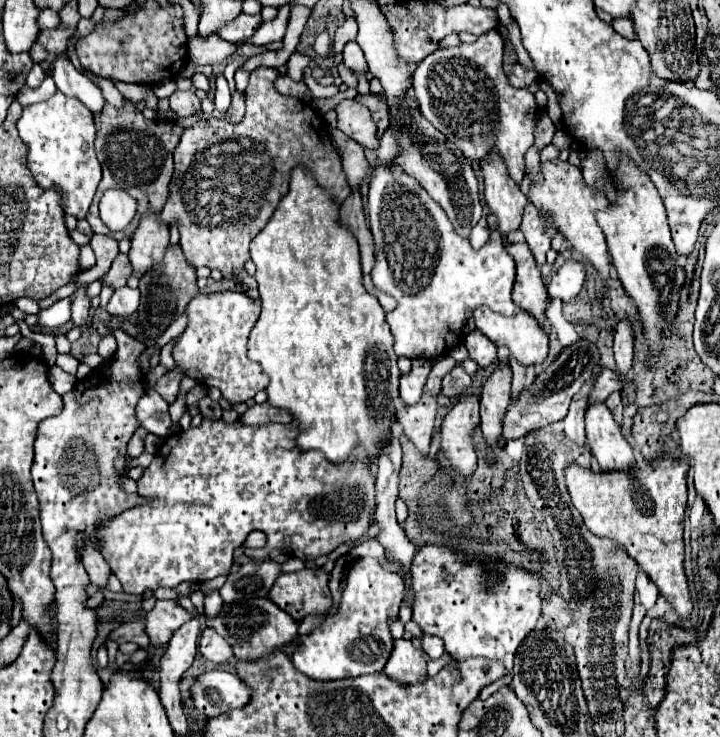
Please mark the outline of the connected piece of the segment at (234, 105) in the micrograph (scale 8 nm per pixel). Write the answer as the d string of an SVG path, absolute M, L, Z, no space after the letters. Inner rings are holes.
M233 93L233 101L231 101L231 107L227 109L227 115L231 117L231 121L241 121L245 113L245 101L243 101L243 93Z

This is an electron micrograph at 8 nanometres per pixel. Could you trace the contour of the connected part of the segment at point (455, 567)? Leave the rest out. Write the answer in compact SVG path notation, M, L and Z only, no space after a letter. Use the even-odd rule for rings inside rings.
M431 545L421 547L415 553L411 575L417 593L413 619L423 633L439 637L445 643L445 651L457 661L487 657L505 663L503 667L507 673L499 681L487 685L479 693L479 699L487 699L497 689L509 685L513 657L541 613L539 579L529 571L507 567L497 561L473 561L471 565L465 565L459 553Z

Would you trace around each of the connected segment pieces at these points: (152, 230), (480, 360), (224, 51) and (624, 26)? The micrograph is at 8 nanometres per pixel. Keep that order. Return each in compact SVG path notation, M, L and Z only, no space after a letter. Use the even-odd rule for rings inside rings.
M145 215L131 237L129 261L133 265L133 271L137 275L143 275L147 269L159 265L159 261L163 261L163 253L167 253L167 247L169 227L165 223L159 223L159 215Z
M477 329L471 331L471 333L465 337L465 347L467 347L469 357L471 357L479 367L489 367L491 363L497 361L497 347L495 347L483 333L479 333Z
M197 35L189 41L189 61L195 65L215 65L227 61L233 53L237 53L239 47L241 43L223 41L219 35L207 39Z
M613 19L611 25L613 25L615 31L617 31L619 35L623 35L625 39L635 39L635 27L633 27L633 23L631 23L629 19Z

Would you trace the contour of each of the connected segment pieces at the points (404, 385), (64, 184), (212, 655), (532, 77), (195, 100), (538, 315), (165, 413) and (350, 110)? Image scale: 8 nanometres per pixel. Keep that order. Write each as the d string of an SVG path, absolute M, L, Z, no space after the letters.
M415 361L413 363L413 369L411 373L407 375L401 375L401 399L405 405L417 405L419 399L421 399L421 393L423 393L423 385L425 385L425 379L431 371L433 363L431 361Z
M57 91L49 101L23 107L23 115L17 121L17 129L19 129L21 141L27 145L27 167L33 173L37 185L41 189L55 189L57 193L61 191L61 205L65 215L73 215L75 219L85 219L89 205L93 201L93 195L97 191L97 185L101 181L101 165L93 149L93 141L95 141L93 115L81 105L81 101L71 99L61 91Z
M207 627L201 633L199 639L199 653L213 663L227 663L233 659L233 649L231 645L227 645L227 641L223 637L219 637L219 633L215 633L215 629Z
M515 61L515 63L511 63L511 73L507 75L507 79L513 87L529 87L531 83L539 81L539 73L535 69L527 69L519 61Z
M175 91L171 97L171 111L177 115L177 117L189 117L189 115L195 115L199 109L201 109L201 101L195 93L191 91Z
M507 245L507 251L511 253L511 257L515 259L517 265L517 277L515 277L515 285L513 285L513 303L531 313L531 317L537 319L537 323L545 329L545 311L547 311L547 303L549 303L549 295L547 289L543 285L539 267L533 259L533 253L529 251L527 245Z
M147 391L137 403L137 421L149 433L157 437L165 437L171 427L169 419L169 405L157 391Z
M343 99L335 107L335 111L337 111L337 129L341 129L347 137L369 149L379 147L379 141L375 137L377 127L365 105L357 103L355 99Z

